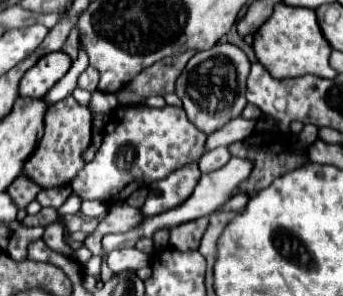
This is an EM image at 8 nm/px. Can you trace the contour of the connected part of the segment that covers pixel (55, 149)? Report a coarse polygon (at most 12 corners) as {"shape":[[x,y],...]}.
{"shape":[[75,98],[45,114],[25,162],[43,188],[67,186],[85,166],[91,112]]}

